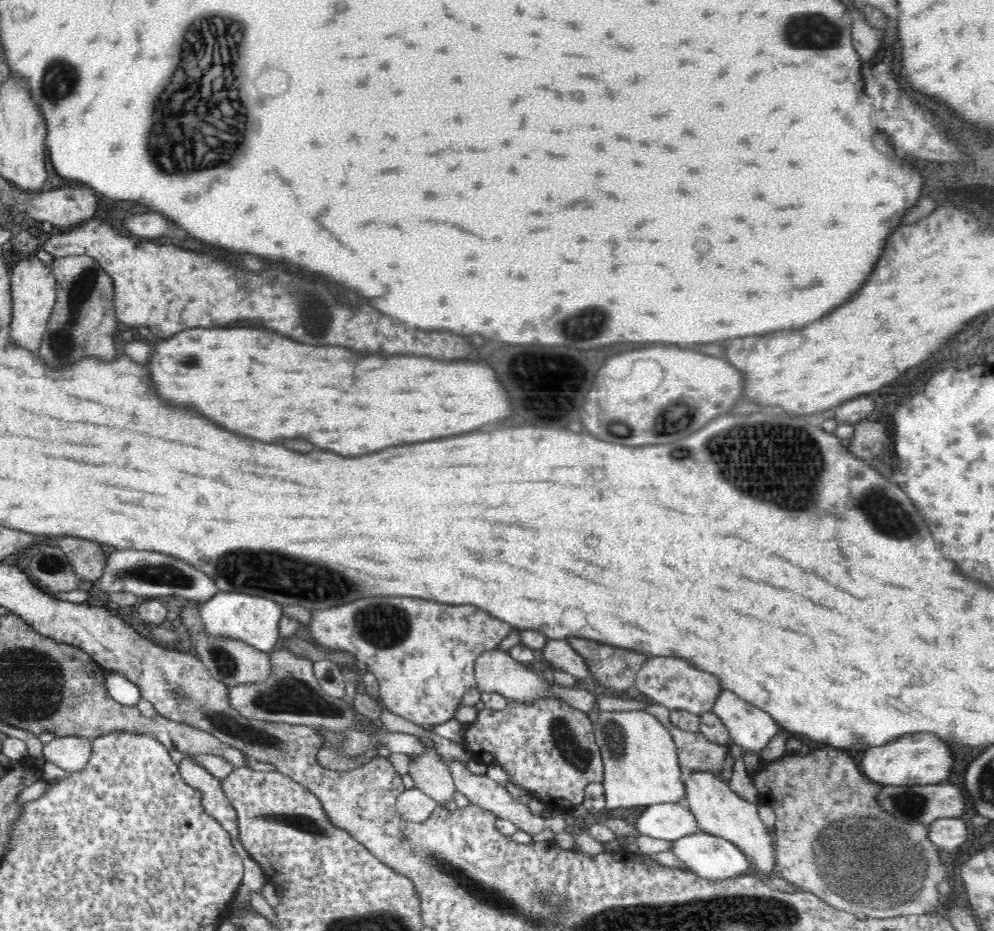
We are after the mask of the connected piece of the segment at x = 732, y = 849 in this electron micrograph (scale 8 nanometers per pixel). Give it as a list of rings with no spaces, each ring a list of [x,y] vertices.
[[[703,831],[671,842],[674,845],[671,852],[678,857],[680,862],[686,865],[684,870],[688,870],[700,878],[717,881],[744,874],[752,868],[752,859],[746,856],[731,841],[712,836],[712,834],[706,834]]]

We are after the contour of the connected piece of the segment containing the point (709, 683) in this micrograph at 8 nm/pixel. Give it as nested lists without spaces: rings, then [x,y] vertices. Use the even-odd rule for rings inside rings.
[[[649,656],[636,672],[635,686],[654,703],[670,710],[688,710],[697,715],[712,711],[714,701],[722,690],[720,679],[716,675],[694,668],[686,660],[664,656]]]

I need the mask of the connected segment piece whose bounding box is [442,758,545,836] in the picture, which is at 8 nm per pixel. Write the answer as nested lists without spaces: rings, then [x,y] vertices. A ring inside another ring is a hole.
[[[443,758],[442,761],[444,761],[448,766],[448,769],[450,769],[458,792],[467,797],[471,804],[480,806],[481,808],[496,814],[497,818],[505,818],[506,820],[513,822],[516,824],[516,827],[518,827],[518,831],[525,832],[526,834],[535,836],[545,830],[544,817],[532,815],[530,810],[528,810],[528,807],[521,804],[519,800],[516,800],[516,798],[506,790],[506,787],[497,784],[494,780],[488,778],[487,775],[476,776],[472,774],[467,769],[467,764],[461,763],[462,761],[456,759],[448,761]]]

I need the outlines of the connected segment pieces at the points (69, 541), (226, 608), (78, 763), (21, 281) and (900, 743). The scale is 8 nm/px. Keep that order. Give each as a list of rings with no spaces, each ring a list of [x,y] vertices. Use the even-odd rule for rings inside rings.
[[[58,536],[53,543],[64,551],[80,579],[95,582],[104,573],[107,552],[102,550],[100,543],[70,536]]]
[[[218,591],[210,600],[199,603],[198,613],[204,621],[206,633],[214,637],[228,637],[247,642],[262,652],[272,652],[281,646],[278,622],[284,615],[282,607],[273,600],[261,596],[252,596],[242,592]]]
[[[78,736],[55,737],[43,746],[43,756],[68,774],[87,768],[92,752],[91,739]]]
[[[34,253],[16,263],[10,280],[13,318],[9,342],[20,345],[29,352],[38,352],[56,303],[57,280],[52,274],[50,266],[44,264],[44,261],[40,261]]]
[[[922,732],[922,734],[916,734],[916,740],[902,736],[882,746],[868,748],[868,752],[864,752],[864,758],[860,758],[858,762],[860,762],[859,768],[862,768],[862,772],[878,784],[926,786],[926,784],[938,784],[952,774],[954,756],[952,748],[944,740],[940,740],[932,732]],[[920,774],[922,774],[922,780],[906,780],[906,778],[916,778],[916,776],[920,778]]]

